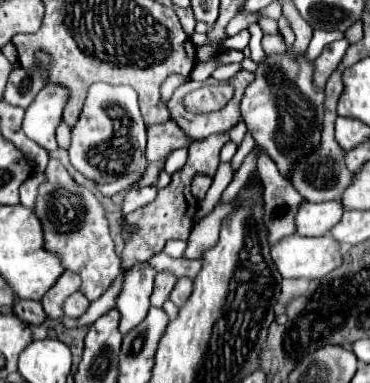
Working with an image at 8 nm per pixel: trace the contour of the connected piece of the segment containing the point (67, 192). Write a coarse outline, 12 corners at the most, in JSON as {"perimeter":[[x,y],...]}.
{"perimeter":[[51,159],[45,251],[95,301],[121,273],[105,207]]}

